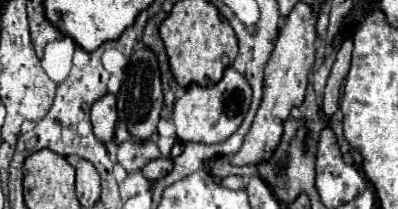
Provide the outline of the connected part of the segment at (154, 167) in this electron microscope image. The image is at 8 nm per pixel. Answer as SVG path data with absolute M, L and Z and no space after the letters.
M160 157L160 159L150 161L150 163L142 169L142 175L144 175L146 179L150 179L150 181L156 181L156 179L160 179L160 177L168 175L170 171L172 171L172 161L170 161L170 159Z

